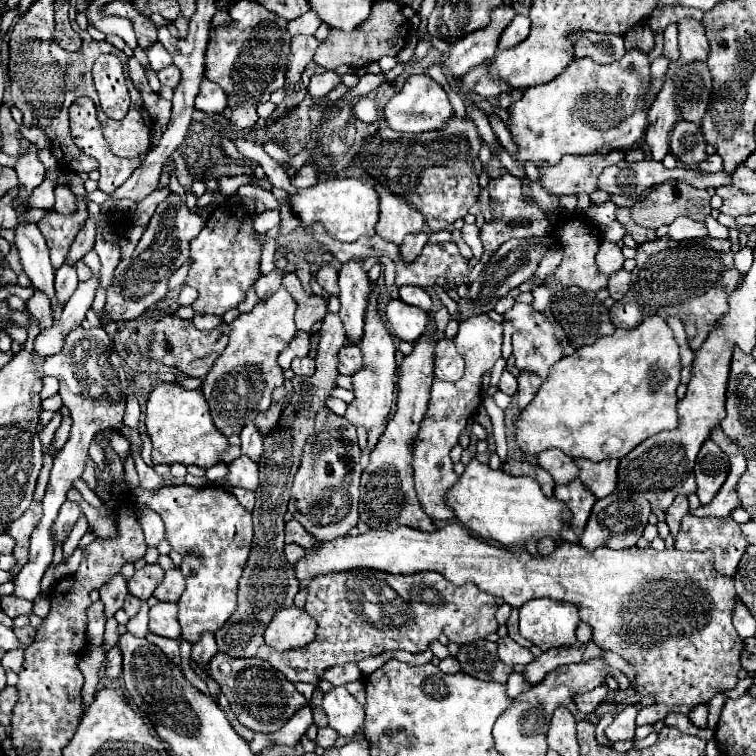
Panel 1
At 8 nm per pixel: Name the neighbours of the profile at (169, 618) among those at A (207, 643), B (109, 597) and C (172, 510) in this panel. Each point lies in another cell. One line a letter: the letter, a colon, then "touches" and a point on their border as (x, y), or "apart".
A: apart
B: apart
C: touches (179, 622)

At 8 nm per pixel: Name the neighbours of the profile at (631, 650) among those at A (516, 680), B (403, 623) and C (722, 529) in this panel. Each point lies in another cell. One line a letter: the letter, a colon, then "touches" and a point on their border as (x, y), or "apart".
A: apart
B: touches (407, 574)
C: touches (712, 559)

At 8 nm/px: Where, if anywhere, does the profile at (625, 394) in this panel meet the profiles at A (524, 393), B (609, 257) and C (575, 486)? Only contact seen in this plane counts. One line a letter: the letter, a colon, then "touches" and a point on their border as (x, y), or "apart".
A: touches (533, 396)
B: apart
C: apart

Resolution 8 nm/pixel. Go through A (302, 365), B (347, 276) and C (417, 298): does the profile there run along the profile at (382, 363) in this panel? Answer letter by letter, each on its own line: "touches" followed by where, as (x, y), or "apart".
A: apart
B: touches (364, 314)
C: apart

